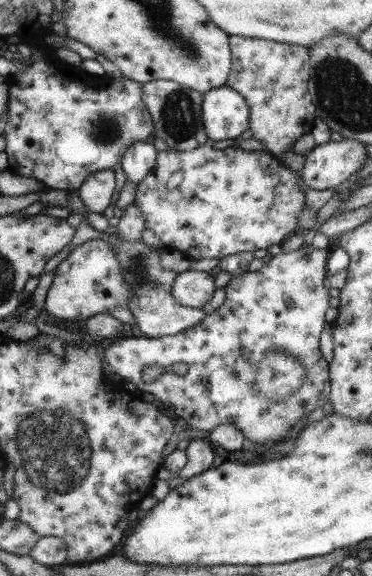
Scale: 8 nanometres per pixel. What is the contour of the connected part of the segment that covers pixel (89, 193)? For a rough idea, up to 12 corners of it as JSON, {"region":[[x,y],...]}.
{"region":[[109,169],[89,175],[77,189],[89,213],[103,215],[113,191]]}

